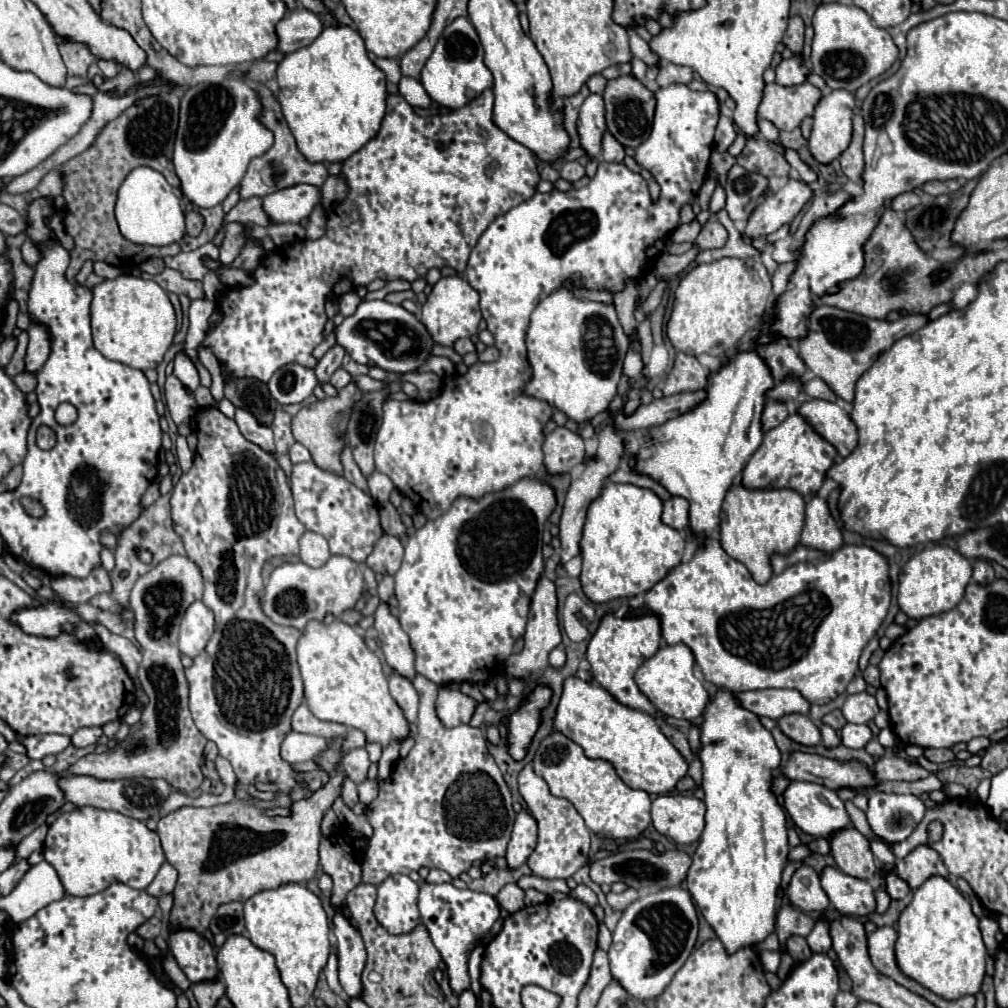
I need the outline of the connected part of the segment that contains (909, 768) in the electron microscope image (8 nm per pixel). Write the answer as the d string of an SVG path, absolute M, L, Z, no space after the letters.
M884 756L874 764L874 774L880 782L886 780L920 780L930 776L932 772L928 772L926 768L922 768L920 764L916 764L910 758L898 758L898 756Z

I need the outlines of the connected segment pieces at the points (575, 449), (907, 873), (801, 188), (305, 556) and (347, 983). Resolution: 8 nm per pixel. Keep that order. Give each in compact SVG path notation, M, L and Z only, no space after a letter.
M558 426L544 440L544 464L548 472L562 474L570 472L576 464L586 460L584 440L578 438L578 432L572 432L564 426Z
M928 844L916 846L906 858L898 860L896 870L898 870L898 876L902 880L906 880L912 890L916 890L930 876L936 876L936 874L948 876L948 870L946 870L940 854L934 848L930 848Z
M788 180L784 188L780 188L774 194L766 194L766 198L762 198L762 202L748 218L748 224L742 230L742 238L756 240L776 232L784 224L790 224L810 198L812 192L804 182Z
M304 532L304 536L300 538L300 560L304 564L318 568L324 562L328 562L330 556L332 554L328 550L328 542L326 542L326 538L322 538L322 534Z
M336 912L336 916L333 917L332 930L338 938L340 984L348 998L360 998L364 992L360 976L366 966L366 950L362 936L342 912Z

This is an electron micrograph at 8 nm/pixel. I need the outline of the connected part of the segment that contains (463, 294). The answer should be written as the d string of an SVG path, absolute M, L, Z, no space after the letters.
M442 276L428 294L424 306L422 306L422 324L430 332L436 344L440 346L452 346L458 338L470 338L478 332L478 324L482 320L480 314L480 296L478 292L468 284L466 278L460 276Z

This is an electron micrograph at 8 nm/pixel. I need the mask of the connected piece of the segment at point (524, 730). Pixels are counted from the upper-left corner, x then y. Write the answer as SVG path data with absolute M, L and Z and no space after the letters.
M538 686L528 700L520 706L516 714L510 718L510 730L508 730L508 744L510 744L510 754L516 760L522 760L526 754L526 746L530 744L534 732L538 730L540 724L540 710L548 706L550 702L550 688L548 686Z

